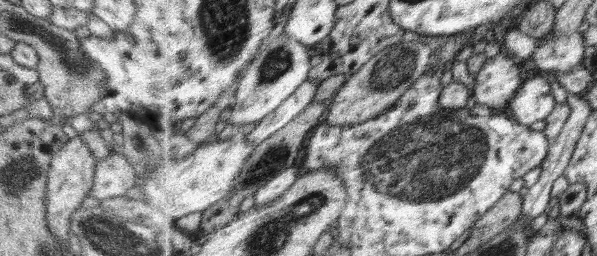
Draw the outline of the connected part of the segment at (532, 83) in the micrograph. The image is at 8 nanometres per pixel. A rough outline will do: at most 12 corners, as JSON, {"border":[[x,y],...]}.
{"border":[[546,74],[527,77],[510,108],[530,126],[557,106]]}

